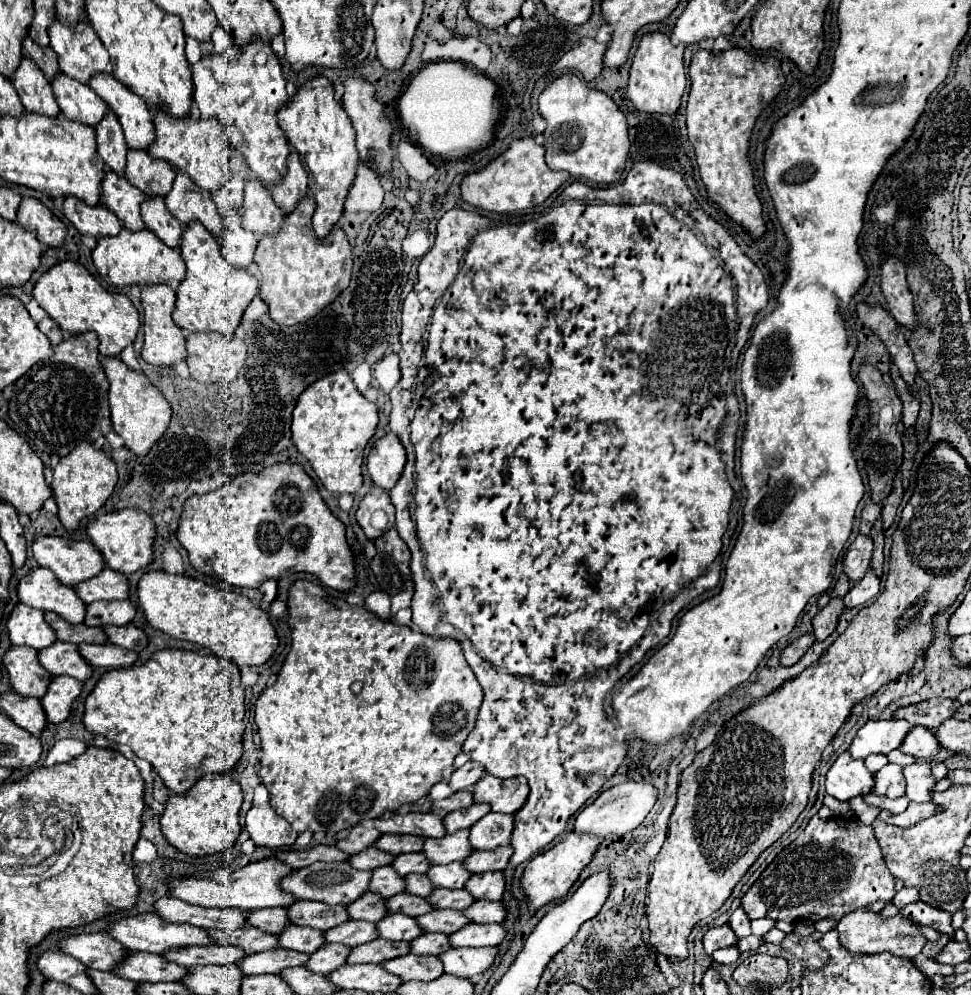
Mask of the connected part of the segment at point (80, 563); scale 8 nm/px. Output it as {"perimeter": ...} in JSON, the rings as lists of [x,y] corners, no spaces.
{"perimeter":[[[43,535],[33,541],[31,549],[37,565],[51,569],[69,587],[91,579],[105,567],[101,553],[89,541]]]}

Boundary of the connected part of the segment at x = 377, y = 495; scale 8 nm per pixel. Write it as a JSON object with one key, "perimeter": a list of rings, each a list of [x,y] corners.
{"perimeter":[[[373,485],[371,491],[363,497],[363,501],[359,503],[357,513],[355,513],[357,523],[363,527],[365,535],[367,535],[371,541],[373,541],[377,535],[381,535],[381,531],[373,529],[371,523],[369,523],[371,513],[373,513],[375,509],[383,509],[383,511],[387,513],[387,517],[389,517],[389,525],[393,525],[393,521],[395,521],[395,507],[393,507],[393,503],[391,503],[389,493],[383,491],[381,487],[377,487],[377,485]]]}

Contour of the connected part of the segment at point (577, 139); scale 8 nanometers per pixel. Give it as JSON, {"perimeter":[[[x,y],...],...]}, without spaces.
{"perimeter":[[[575,73],[561,75],[539,95],[539,113],[547,121],[545,161],[553,171],[567,171],[577,179],[597,185],[617,183],[629,153],[625,115],[605,93],[589,89]]]}

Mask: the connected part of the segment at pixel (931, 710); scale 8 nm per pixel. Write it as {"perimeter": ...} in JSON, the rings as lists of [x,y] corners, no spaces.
{"perimeter":[[[929,699],[915,705],[901,707],[893,713],[893,719],[905,719],[911,725],[923,725],[927,729],[937,729],[945,719],[955,713],[951,699]]]}

